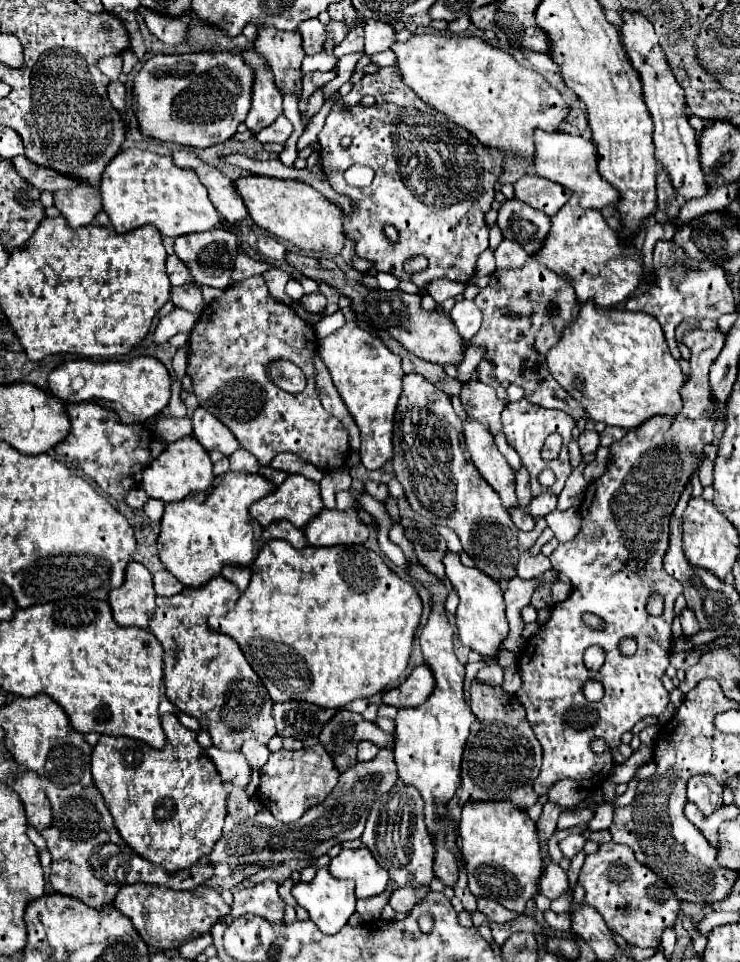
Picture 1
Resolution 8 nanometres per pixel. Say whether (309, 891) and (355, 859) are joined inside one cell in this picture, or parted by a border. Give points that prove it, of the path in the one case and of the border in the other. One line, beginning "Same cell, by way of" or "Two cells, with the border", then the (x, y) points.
Two cells, with the border (331, 858), (330, 864), (328, 865), (329, 872), (335, 878), (353, 881), (354, 893), (358, 899)

